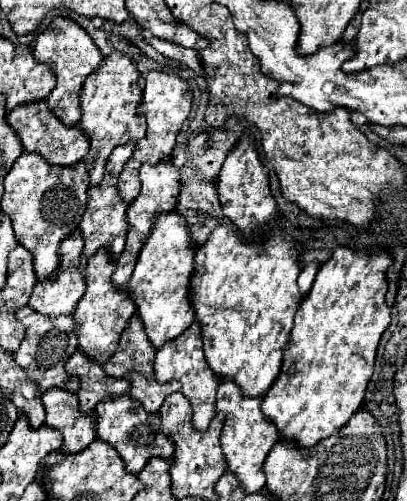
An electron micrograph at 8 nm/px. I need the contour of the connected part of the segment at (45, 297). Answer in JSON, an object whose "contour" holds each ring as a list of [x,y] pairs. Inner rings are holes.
{"contour":[[[75,229],[63,239],[61,261],[59,261],[59,267],[55,269],[55,273],[35,285],[35,289],[31,293],[31,299],[29,299],[31,309],[35,309],[39,313],[47,313],[47,315],[63,315],[63,313],[73,311],[73,307],[79,303],[79,299],[85,293],[85,277],[77,269],[79,259],[81,259],[81,251],[83,251],[83,233],[81,233],[81,229]]]}

